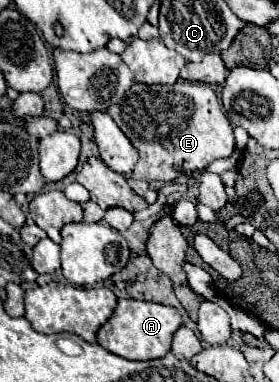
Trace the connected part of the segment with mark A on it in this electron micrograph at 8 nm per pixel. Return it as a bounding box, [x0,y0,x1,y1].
[97,299,181,361]

